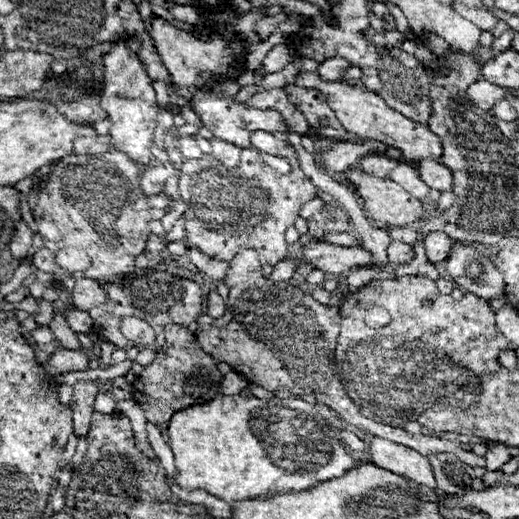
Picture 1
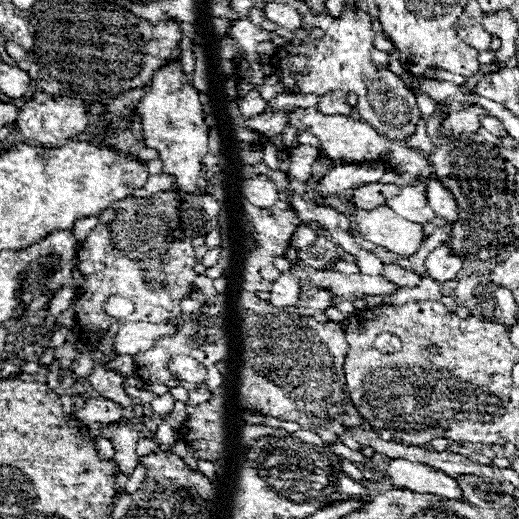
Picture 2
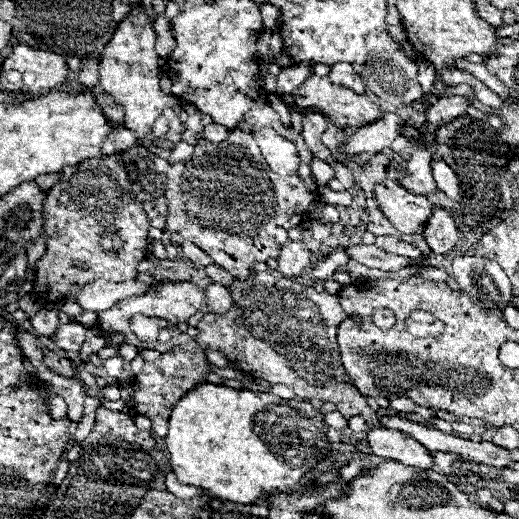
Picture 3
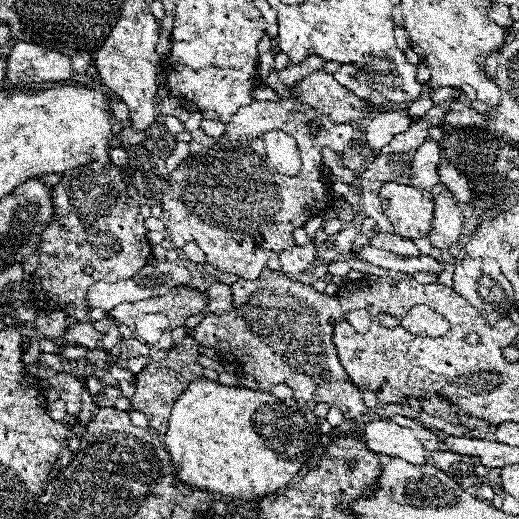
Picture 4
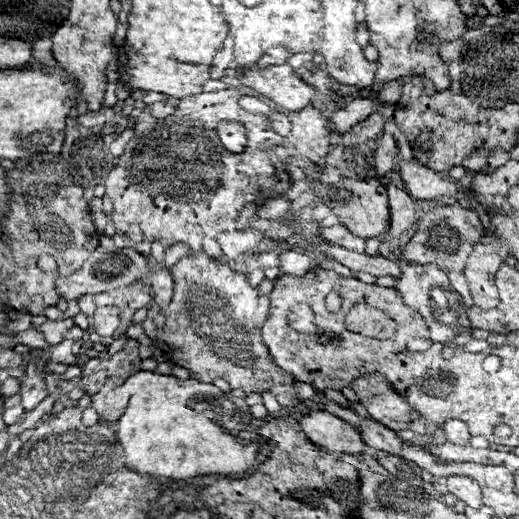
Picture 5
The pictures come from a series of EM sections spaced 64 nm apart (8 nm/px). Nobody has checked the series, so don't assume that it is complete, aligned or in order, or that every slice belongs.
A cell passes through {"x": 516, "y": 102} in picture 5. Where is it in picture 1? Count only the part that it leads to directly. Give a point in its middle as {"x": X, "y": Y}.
{"x": 512, "y": 70}

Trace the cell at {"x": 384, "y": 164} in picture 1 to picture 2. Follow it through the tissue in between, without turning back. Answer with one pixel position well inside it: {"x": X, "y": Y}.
{"x": 370, "y": 196}

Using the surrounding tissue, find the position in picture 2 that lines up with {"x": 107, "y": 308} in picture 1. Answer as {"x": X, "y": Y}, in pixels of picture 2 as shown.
{"x": 147, "y": 351}

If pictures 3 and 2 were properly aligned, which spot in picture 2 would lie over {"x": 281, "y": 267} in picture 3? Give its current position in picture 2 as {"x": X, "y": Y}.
{"x": 277, "y": 299}

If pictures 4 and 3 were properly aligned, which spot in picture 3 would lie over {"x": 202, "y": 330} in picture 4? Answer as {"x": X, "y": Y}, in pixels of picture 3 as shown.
{"x": 202, "y": 330}

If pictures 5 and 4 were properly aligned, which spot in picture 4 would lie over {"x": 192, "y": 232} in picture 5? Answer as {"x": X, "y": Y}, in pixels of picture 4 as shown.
{"x": 257, "y": 255}

